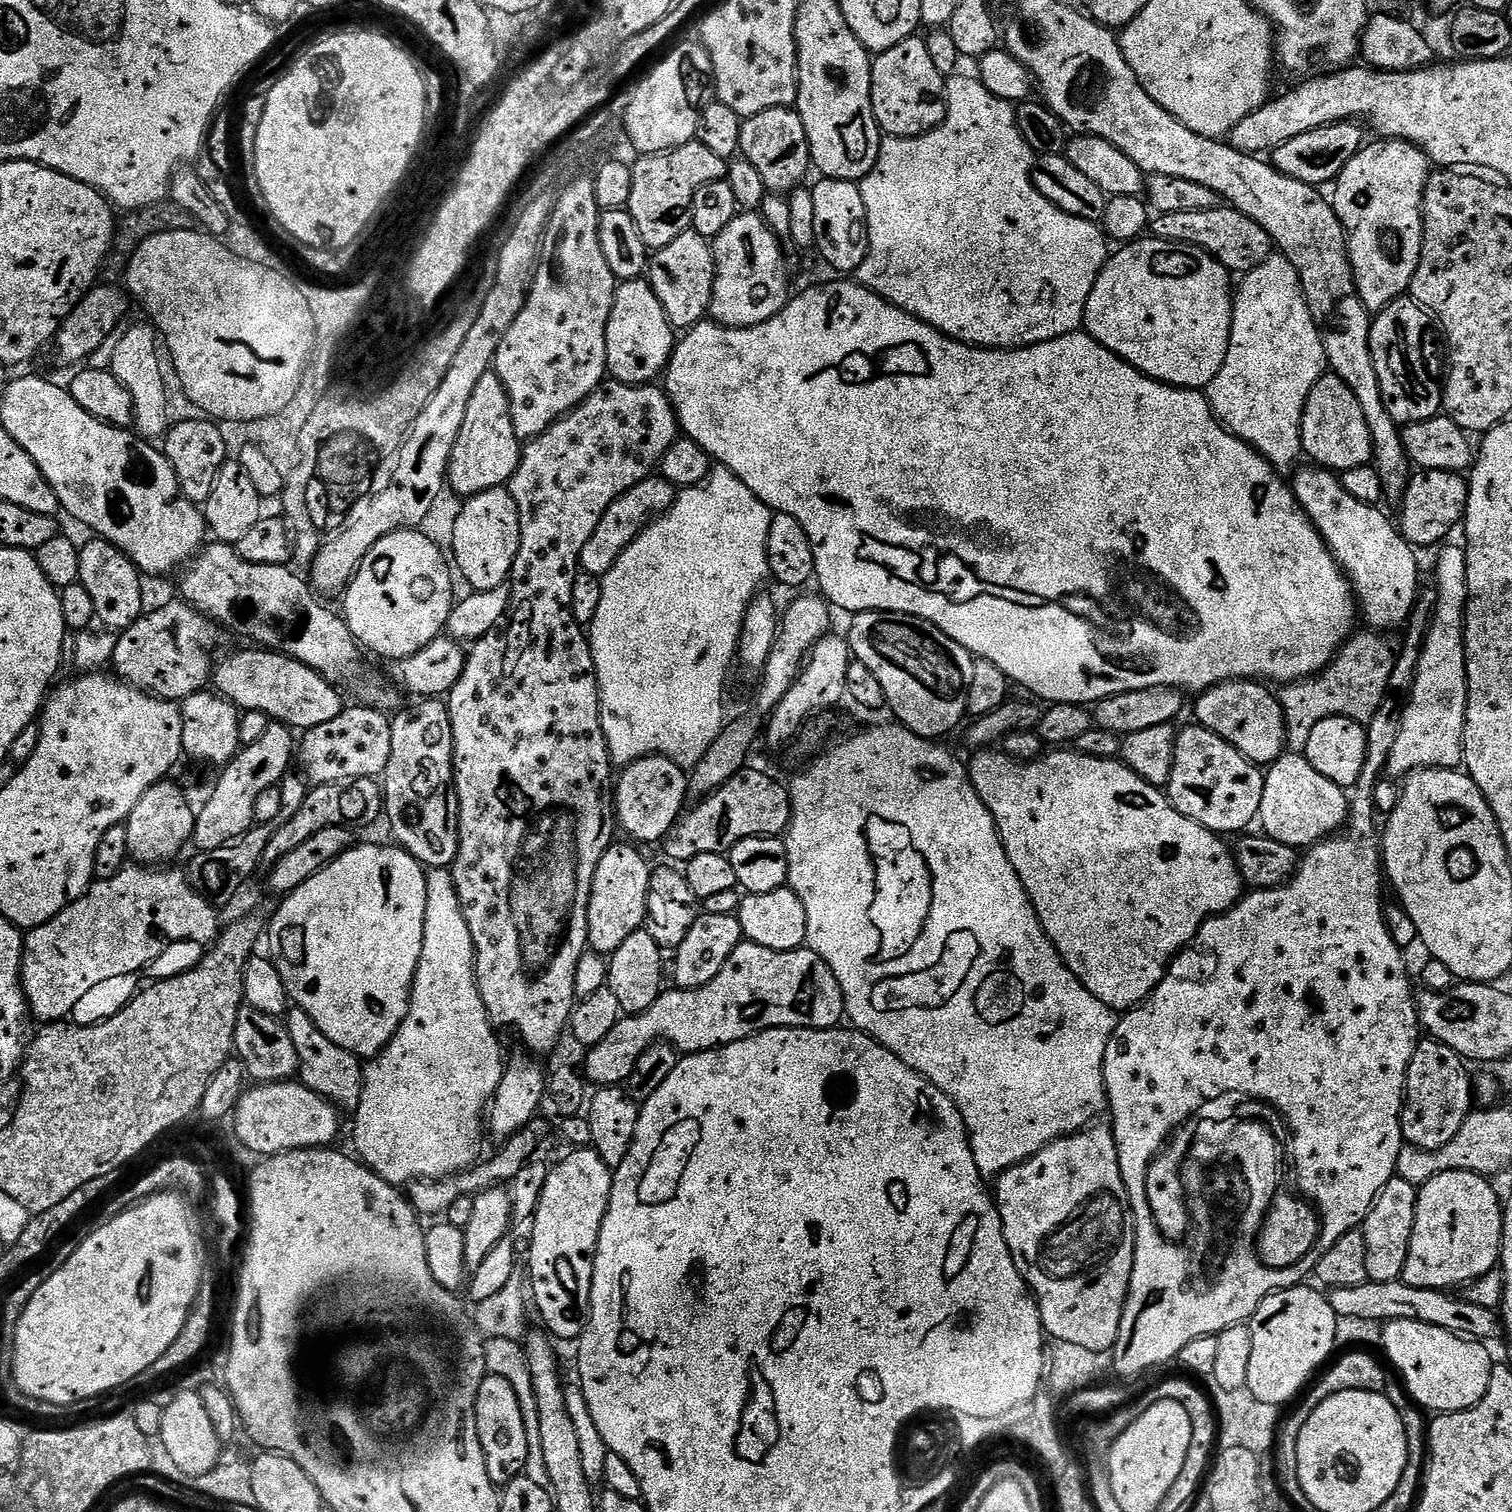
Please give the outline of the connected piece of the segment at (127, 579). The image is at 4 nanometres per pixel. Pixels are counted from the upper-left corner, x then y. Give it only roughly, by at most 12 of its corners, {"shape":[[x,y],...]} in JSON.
{"shape":[[107,540],[80,548],[79,583],[105,629],[144,615],[142,573]]}

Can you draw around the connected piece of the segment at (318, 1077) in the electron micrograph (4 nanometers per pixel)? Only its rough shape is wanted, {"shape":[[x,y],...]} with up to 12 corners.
{"shape":[[301,1008],[287,1013],[299,1083],[341,1109],[360,1101],[362,1064]]}

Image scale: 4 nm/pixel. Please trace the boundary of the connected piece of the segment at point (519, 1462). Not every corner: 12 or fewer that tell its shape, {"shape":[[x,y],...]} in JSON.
{"shape":[[485,1375],[476,1429],[486,1474],[508,1484],[526,1466],[526,1426],[506,1378]]}

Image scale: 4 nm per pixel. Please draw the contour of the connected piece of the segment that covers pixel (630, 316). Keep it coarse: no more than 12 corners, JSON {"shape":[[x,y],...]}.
{"shape":[[647,279],[617,287],[607,375],[651,384],[678,340]]}

